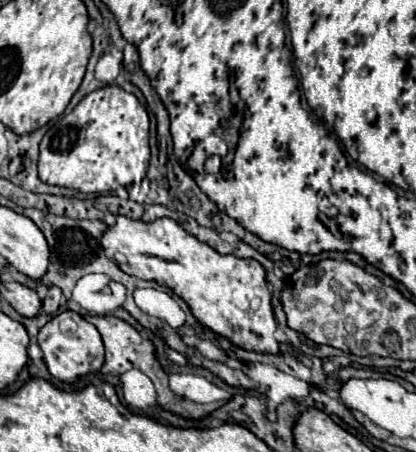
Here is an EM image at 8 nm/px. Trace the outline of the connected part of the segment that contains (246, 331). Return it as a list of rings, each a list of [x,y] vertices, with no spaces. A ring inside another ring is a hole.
[[[117,216],[115,226],[109,226],[103,240],[103,248],[107,250],[107,258],[115,262],[125,274],[137,276],[147,282],[157,282],[161,286],[167,286],[173,290],[175,296],[179,296],[187,306],[191,308],[191,314],[207,328],[211,328],[215,334],[225,336],[229,342],[243,350],[263,352],[263,354],[279,354],[279,342],[275,338],[277,320],[271,306],[271,294],[265,278],[265,268],[253,260],[253,258],[237,258],[237,256],[223,256],[211,246],[199,242],[189,232],[185,232],[175,220],[161,218],[155,222],[141,222],[131,220],[125,216]]]

